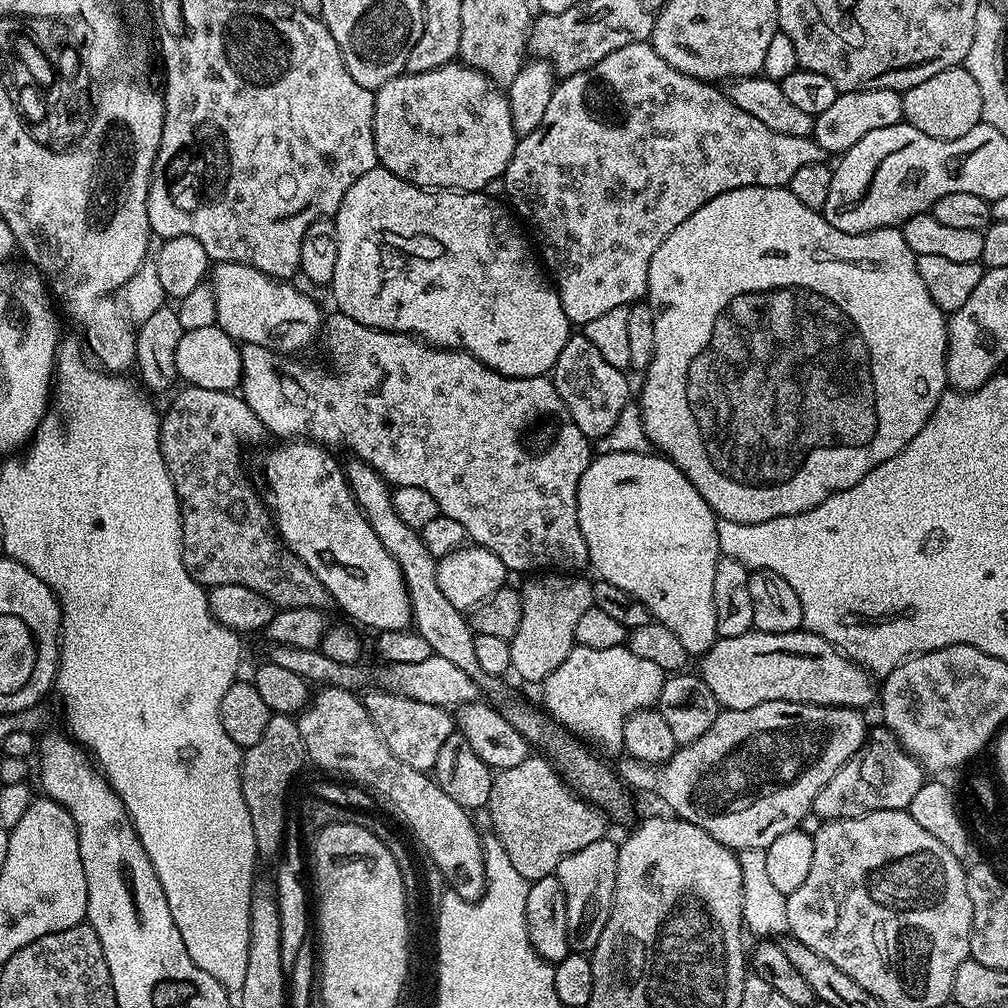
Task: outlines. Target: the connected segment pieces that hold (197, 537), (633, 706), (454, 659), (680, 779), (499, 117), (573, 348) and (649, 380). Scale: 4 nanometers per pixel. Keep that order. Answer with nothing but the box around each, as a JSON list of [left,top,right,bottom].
[[160,386,333,609],[542,646,665,749],[343,459,501,696],[614,702,870,849],[372,62,518,192],[550,334,630,442],[638,186,948,524]]

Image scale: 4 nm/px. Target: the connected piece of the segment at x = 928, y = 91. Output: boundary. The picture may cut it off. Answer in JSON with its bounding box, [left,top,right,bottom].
[902,66,982,138]

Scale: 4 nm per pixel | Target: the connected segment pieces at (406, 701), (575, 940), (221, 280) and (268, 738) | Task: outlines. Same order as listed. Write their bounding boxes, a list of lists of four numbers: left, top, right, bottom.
[[366,690,454,773],[555,838,618,954],[210,260,321,354],[240,714,306,857]]

